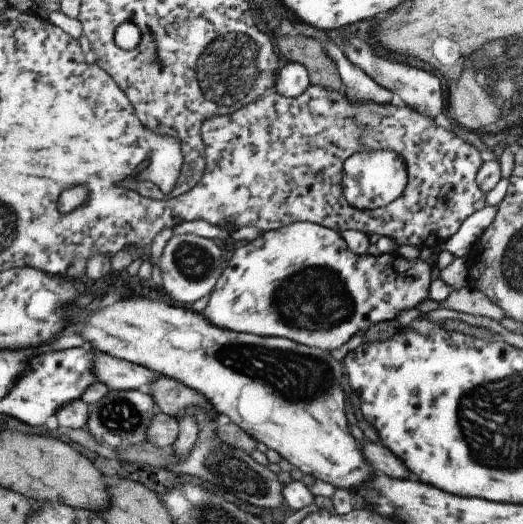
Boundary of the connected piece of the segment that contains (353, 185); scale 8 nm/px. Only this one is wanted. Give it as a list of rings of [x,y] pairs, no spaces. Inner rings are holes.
[[[393,150],[358,151],[343,163],[341,189],[349,205],[360,210],[374,210],[396,200],[408,184],[408,169],[402,155]]]

